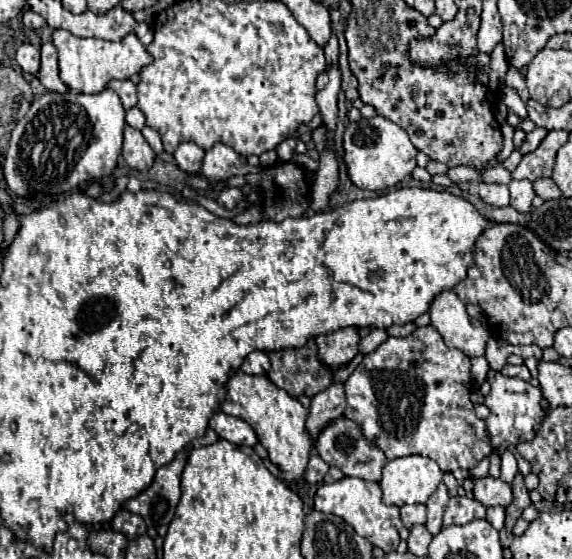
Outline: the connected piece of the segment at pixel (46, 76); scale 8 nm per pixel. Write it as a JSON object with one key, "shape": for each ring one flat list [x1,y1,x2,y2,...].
{"shape":[[50,41,42,45,42,65,40,65,38,79,48,91,56,91,56,93,68,91,66,83,58,75,58,51]]}

